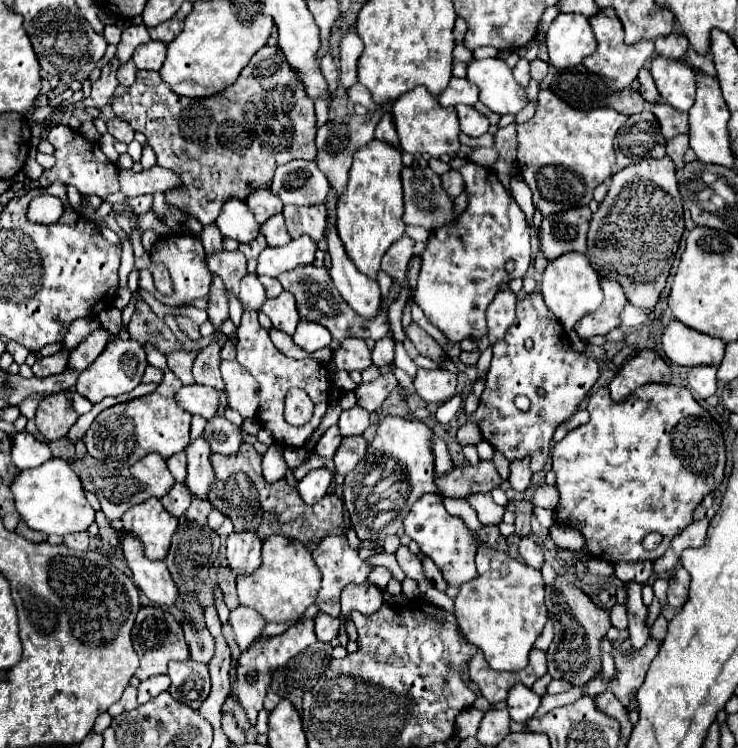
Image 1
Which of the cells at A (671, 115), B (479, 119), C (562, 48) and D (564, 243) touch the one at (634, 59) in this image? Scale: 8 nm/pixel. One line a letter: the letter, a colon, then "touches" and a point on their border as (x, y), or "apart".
A: apart
B: apart
C: touches (595, 37)
D: apart

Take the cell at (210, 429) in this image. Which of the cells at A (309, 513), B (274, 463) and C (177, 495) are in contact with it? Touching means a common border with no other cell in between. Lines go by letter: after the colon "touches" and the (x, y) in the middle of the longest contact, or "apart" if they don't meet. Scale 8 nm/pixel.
A: touches (228, 454)
B: apart
C: apart

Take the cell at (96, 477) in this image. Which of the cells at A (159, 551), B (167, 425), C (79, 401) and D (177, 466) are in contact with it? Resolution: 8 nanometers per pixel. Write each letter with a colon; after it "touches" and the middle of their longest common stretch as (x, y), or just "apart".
A: touches (139, 503)
B: touches (124, 465)
C: apart
D: touches (170, 471)

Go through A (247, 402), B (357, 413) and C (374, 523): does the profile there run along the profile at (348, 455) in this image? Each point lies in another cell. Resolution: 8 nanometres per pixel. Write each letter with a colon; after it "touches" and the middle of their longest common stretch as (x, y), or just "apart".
A: apart
B: touches (352, 435)
C: touches (359, 462)

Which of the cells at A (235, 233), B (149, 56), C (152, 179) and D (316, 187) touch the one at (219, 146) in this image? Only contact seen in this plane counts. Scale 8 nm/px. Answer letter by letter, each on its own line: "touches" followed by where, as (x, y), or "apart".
A: touches (225, 202)
B: touches (148, 70)
C: touches (176, 172)
D: touches (287, 162)

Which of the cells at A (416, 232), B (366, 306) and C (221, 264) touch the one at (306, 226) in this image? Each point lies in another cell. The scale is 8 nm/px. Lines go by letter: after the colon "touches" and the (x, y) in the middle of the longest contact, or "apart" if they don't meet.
A: apart
B: touches (327, 219)
C: apart

